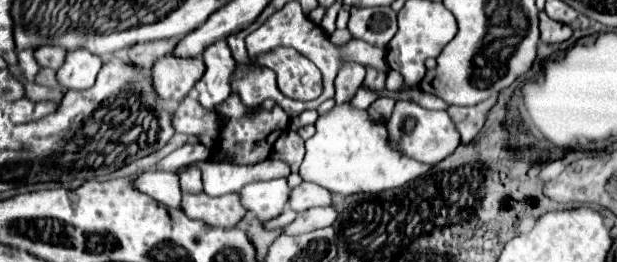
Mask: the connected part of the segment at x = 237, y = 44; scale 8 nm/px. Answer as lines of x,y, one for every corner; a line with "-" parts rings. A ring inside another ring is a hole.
255,20
251,26
247,26
245,30
241,30
241,32
237,32
237,34
233,34
233,36
229,36
227,38
227,44
229,44
229,48
231,48
231,52
233,52
233,58
237,60
237,62
247,62
247,64
251,64
251,60
247,58
247,50
245,50
245,36
247,34
251,34
255,28
259,28
263,22
261,20

